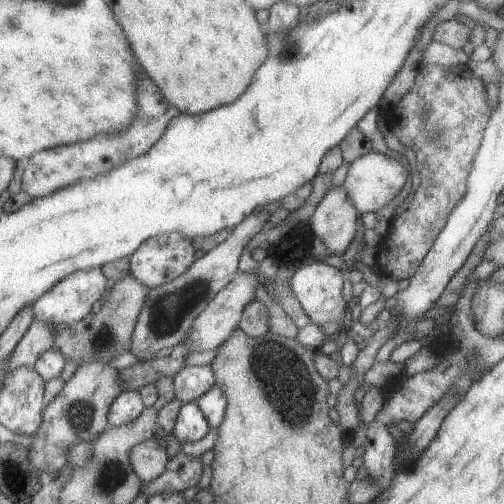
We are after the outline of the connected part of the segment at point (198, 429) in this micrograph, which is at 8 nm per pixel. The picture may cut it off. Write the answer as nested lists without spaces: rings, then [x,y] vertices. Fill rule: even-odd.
[[[194,401],[179,408],[172,431],[179,443],[199,441],[209,432],[209,424]]]

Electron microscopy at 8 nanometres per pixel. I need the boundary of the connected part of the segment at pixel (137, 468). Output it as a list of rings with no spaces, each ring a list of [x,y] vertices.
[[[154,436],[135,444],[129,450],[129,463],[141,484],[147,484],[160,476],[168,460],[162,442]]]

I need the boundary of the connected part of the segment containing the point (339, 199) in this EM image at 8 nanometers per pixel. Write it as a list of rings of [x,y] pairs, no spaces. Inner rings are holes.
[[[330,188],[308,220],[311,237],[323,243],[331,256],[342,256],[355,233],[357,212],[343,188]]]

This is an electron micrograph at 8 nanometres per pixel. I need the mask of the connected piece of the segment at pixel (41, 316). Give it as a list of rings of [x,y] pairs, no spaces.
[[[100,268],[77,270],[73,274],[67,274],[57,284],[53,284],[53,288],[43,292],[37,302],[33,302],[32,317],[55,328],[77,323],[91,312],[93,303],[103,294],[106,282]]]

